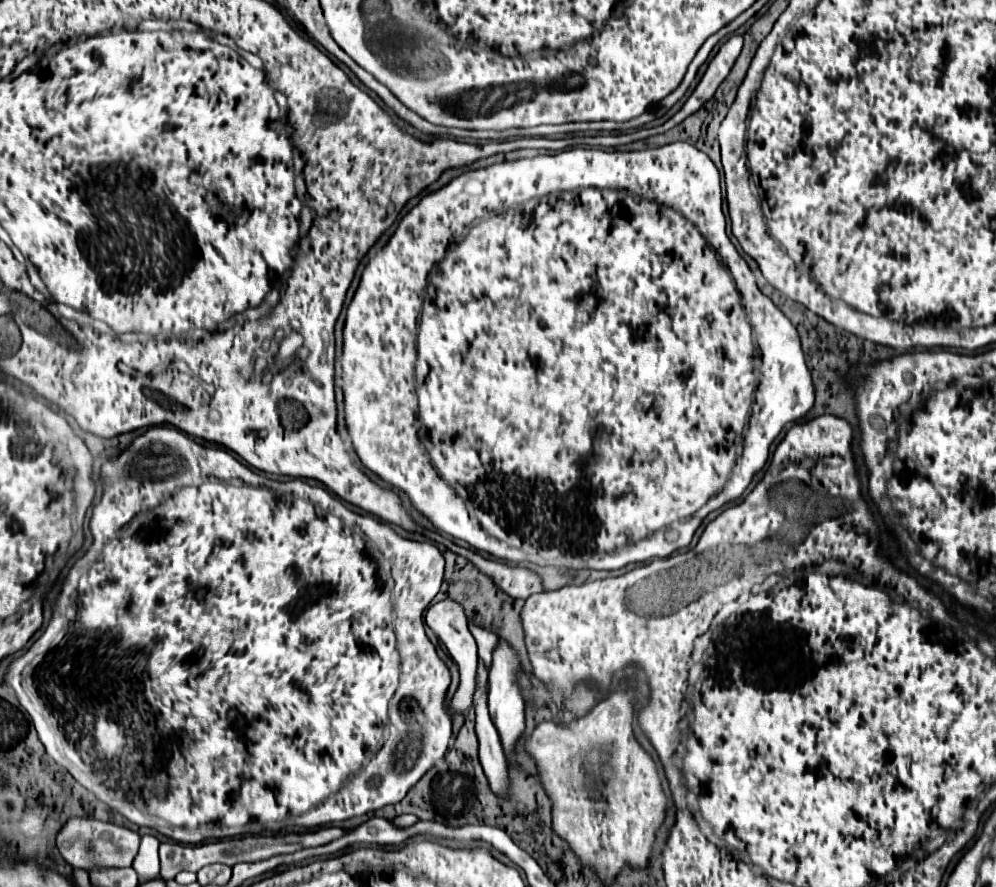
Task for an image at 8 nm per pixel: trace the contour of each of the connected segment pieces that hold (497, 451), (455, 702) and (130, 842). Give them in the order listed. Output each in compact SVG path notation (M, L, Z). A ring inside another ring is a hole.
M690 143L616 153L576 147L560 155L502 161L484 169L466 171L442 189L424 195L420 203L402 217L390 241L368 259L346 311L342 331L344 419L350 443L362 465L392 489L406 493L412 507L436 529L498 559L566 569L620 569L638 563L638 557L642 557L642 561L668 557L678 547L684 547L684 543L668 545L668 541L660 541L662 531L672 523L672 529L676 529L678 523L684 523L680 519L688 521L702 505L708 505L710 497L720 495L724 489L726 501L718 503L718 507L738 499L752 477L766 465L768 449L780 431L788 423L804 419L814 407L814 383L796 327L762 295L748 264L736 253L726 233L720 181L720 171L712 159ZM736 445L744 445L742 455L738 455ZM478 469L490 469L486 481L478 481ZM730 481L734 481L732 487L728 485ZM642 539L650 541L648 549L626 549L626 545Z
M444 599L436 605L432 605L428 611L426 611L426 625L438 635L438 639L448 647L452 659L456 661L458 669L460 669L460 685L454 693L454 697L450 699L448 703L448 709L452 715L466 715L468 709L472 707L472 697L474 697L474 691L476 691L476 669L478 669L478 653L477 644L468 629L468 621L466 621L466 615L462 613L462 607L452 601L452 599Z
M70 817L64 823L64 827L58 831L56 845L64 861L70 863L72 867L88 869L92 863L104 867L130 867L140 847L140 835L136 831L130 831L114 823L88 819L88 817Z

